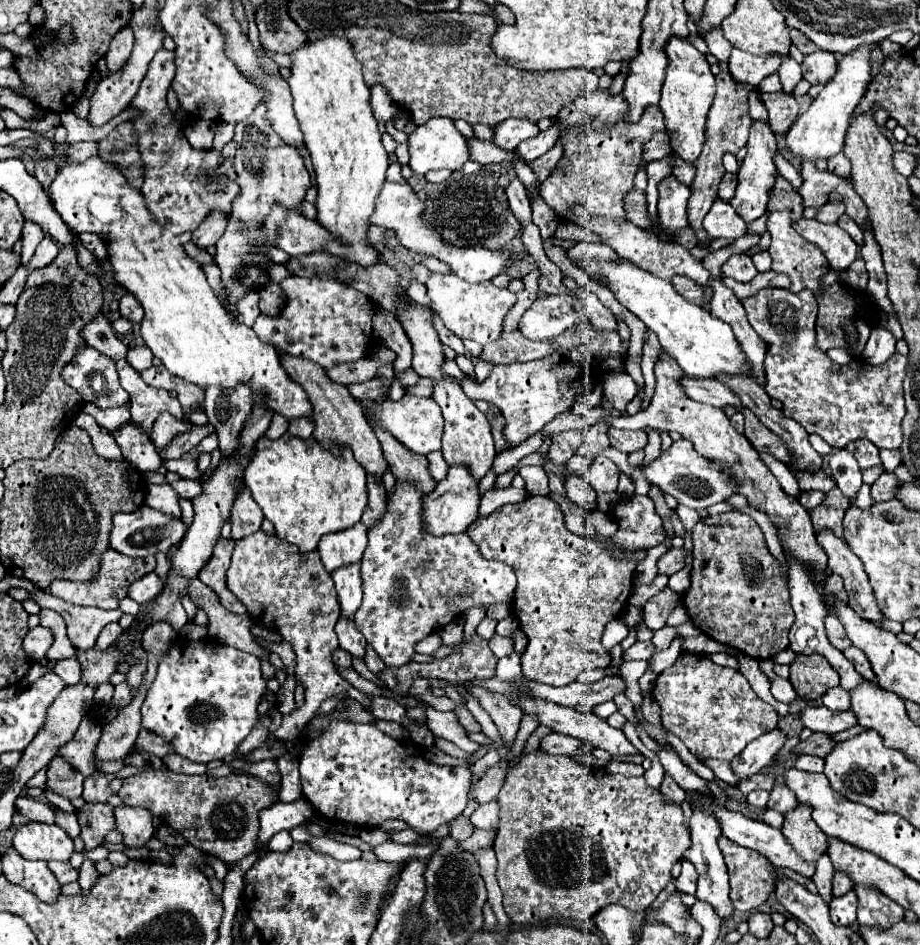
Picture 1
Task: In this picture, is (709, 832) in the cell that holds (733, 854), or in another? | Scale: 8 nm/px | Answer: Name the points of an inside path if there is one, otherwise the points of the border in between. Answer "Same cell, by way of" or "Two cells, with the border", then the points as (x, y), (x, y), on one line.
Two cells, with the border (721, 834), (718, 837), (718, 847), (723, 853), (727, 867), (731, 887), (729, 896), (735, 910)

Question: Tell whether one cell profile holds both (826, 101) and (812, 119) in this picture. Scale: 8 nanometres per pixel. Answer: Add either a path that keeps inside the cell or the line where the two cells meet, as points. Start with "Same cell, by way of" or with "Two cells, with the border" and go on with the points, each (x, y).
Same cell, by way of (821, 111)

